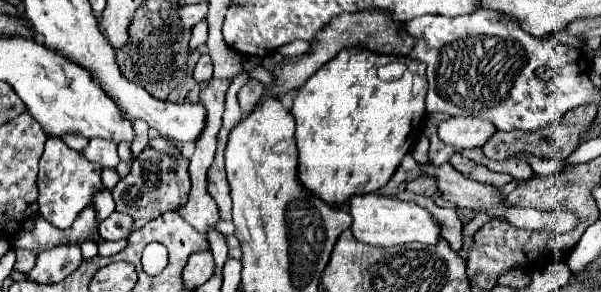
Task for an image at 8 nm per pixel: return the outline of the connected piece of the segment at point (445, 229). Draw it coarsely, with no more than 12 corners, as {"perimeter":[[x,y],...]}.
{"perimeter":[[407,191],[394,199],[415,202],[440,222],[454,251],[462,247],[463,225],[455,210]]}

